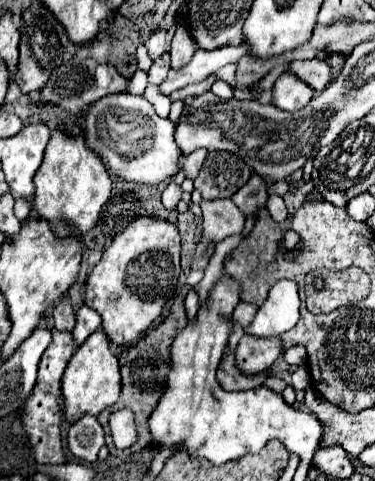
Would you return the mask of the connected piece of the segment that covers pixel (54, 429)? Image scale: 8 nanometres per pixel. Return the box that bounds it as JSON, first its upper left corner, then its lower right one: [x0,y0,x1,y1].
[23,330,75,464]

